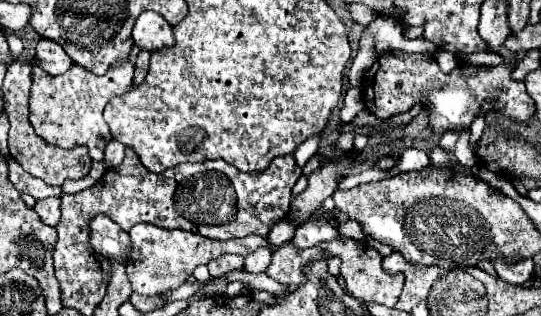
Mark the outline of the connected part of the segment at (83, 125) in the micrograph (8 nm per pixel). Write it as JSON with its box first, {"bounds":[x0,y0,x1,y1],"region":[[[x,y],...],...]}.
{"bounds":[30,61,134,161],"region":[[[116,61],[106,75],[98,77],[80,65],[72,65],[66,73],[58,77],[50,77],[34,63],[34,85],[30,97],[30,123],[44,141],[72,149],[76,145],[86,145],[90,149],[90,157],[100,161],[104,157],[104,147],[112,139],[106,121],[102,119],[102,111],[106,103],[130,91],[134,81],[134,65],[130,61]]]}

